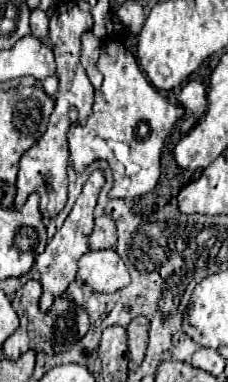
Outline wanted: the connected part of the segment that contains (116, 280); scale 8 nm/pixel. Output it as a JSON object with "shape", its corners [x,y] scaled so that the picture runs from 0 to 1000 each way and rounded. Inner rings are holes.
{"shape":[[[496,652],[390,657],[346,678],[338,720],[417,767],[504,767],[566,746],[566,715]]]}

